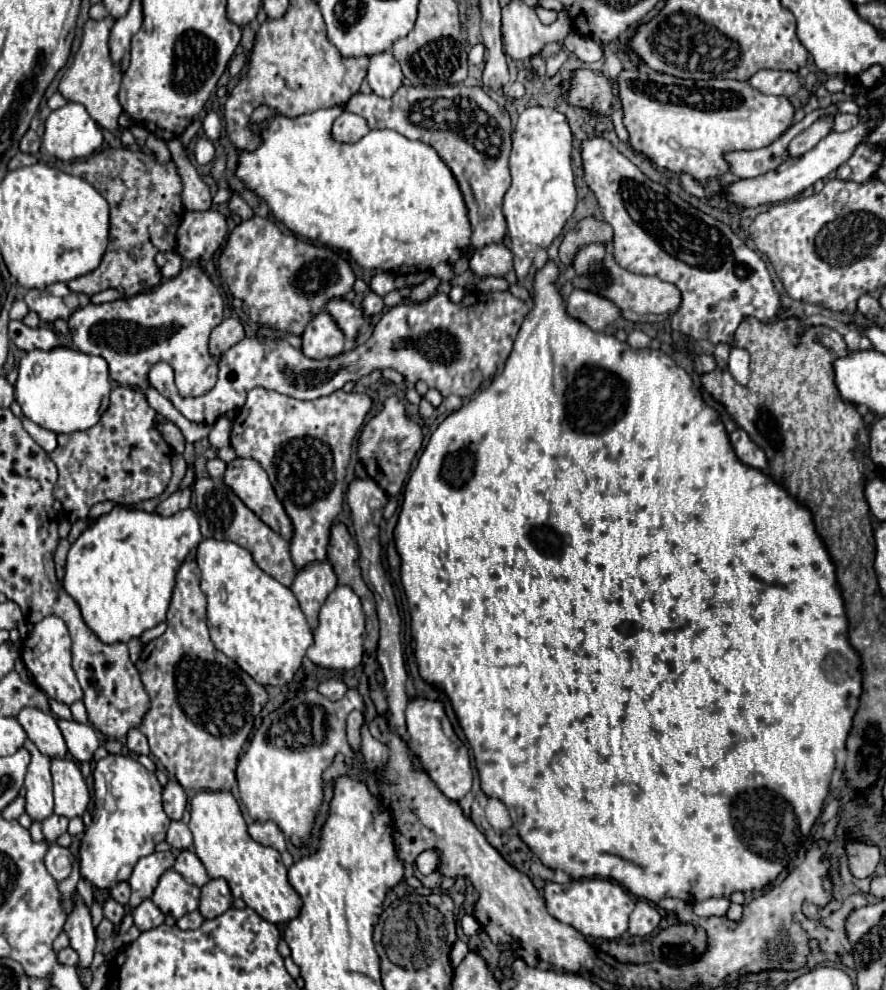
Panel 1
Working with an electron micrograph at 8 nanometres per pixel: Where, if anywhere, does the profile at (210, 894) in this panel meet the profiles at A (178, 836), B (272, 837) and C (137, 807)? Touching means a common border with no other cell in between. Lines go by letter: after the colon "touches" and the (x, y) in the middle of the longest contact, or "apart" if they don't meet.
A: apart
B: apart
C: apart

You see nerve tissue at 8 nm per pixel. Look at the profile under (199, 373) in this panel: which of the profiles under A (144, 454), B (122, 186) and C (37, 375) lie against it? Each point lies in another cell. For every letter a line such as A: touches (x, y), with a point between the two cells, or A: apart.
A: touches (129, 386)
B: touches (143, 291)
C: touches (96, 355)

